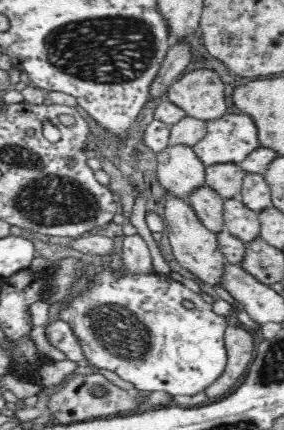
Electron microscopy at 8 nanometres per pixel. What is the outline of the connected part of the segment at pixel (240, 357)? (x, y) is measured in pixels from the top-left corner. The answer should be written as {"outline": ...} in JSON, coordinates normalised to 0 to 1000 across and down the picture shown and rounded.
{"outline":[[[806,756],[796,763],[789,798],[803,828],[792,860],[743,898],[718,907],[722,916],[754,930],[796,921],[835,893],[835,884],[856,879],[856,870],[887,844],[891,814],[898,814],[891,779],[842,758]]]}

